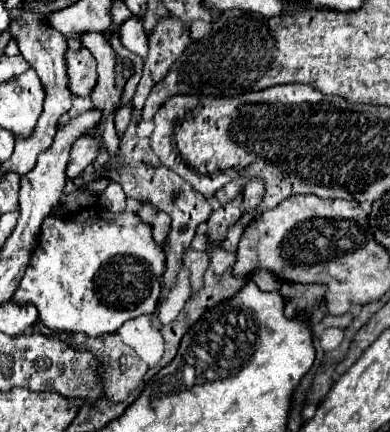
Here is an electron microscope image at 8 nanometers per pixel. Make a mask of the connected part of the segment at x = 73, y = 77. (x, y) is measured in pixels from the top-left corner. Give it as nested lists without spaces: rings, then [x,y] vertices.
[[[78,38],[68,40],[66,68],[70,92],[74,96],[90,96],[92,88],[96,86],[96,60]]]

